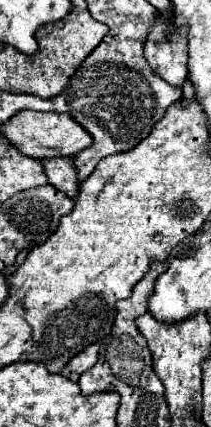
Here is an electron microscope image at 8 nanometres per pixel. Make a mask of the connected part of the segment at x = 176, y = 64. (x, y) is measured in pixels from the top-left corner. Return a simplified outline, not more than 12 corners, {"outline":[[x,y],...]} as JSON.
{"outline":[[163,17],[147,35],[145,59],[153,73],[183,89],[185,29],[167,37]]}

